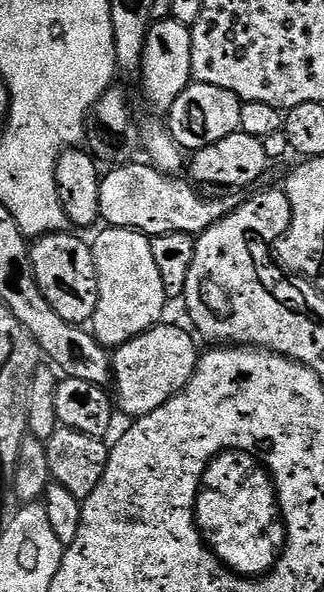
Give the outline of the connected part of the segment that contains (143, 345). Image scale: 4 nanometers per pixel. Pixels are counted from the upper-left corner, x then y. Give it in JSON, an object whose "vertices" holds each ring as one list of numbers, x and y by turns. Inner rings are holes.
{"vertices":[[157,323,126,344,115,346,112,353,114,405,119,412,121,409,128,419,145,417,158,411,162,403,166,403,173,395,181,393,187,387,196,370,197,338,187,328,184,330,176,325,164,324]]}

